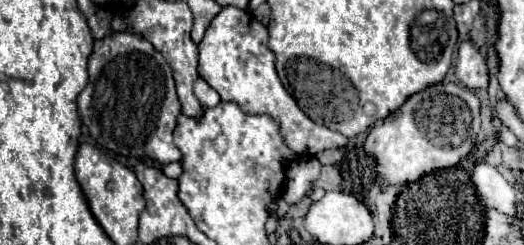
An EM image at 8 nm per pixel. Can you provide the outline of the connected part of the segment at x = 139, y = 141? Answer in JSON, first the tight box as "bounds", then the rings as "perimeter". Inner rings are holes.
{"bounds":[77,31,183,165],"perimeter":[[[113,31],[103,39],[95,41],[95,51],[89,59],[89,83],[77,97],[79,117],[85,119],[89,135],[97,141],[97,145],[117,153],[117,155],[135,155],[135,157],[151,157],[163,165],[181,161],[183,153],[173,143],[173,131],[177,127],[177,117],[181,115],[181,103],[175,93],[175,81],[171,65],[165,57],[155,51],[155,47],[143,39],[139,33]]]}

